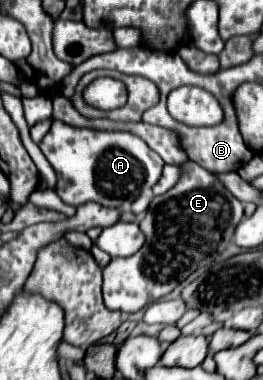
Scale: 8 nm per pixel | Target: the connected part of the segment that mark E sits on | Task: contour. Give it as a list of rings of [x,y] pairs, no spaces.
[[[192,161],[182,163],[182,173],[176,185],[168,193],[154,197],[146,211],[146,217],[140,221],[140,227],[146,233],[144,247],[136,251],[132,257],[110,259],[110,263],[102,269],[104,271],[104,305],[112,311],[136,313],[142,307],[154,303],[156,299],[168,295],[190,273],[210,265],[216,259],[216,255],[220,255],[232,243],[236,225],[242,221],[242,217],[244,217],[244,203],[238,201],[210,171],[206,171],[204,167]]]

